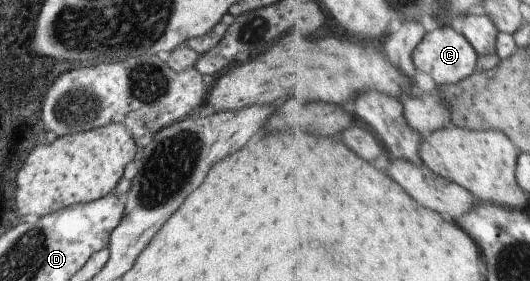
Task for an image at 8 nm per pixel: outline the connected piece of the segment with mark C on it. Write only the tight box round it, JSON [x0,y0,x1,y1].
[413,27,478,85]

